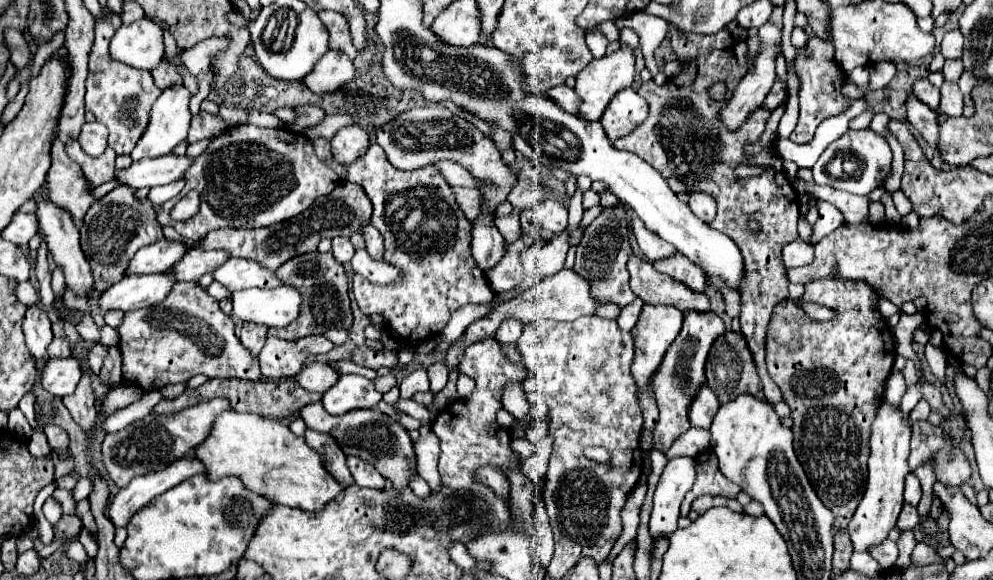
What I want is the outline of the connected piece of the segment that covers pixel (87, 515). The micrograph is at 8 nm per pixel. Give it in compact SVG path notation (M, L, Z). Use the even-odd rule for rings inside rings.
M88 499L81 500L77 503L76 515L81 519L84 528L95 533L95 541L97 542L97 525L92 515Z

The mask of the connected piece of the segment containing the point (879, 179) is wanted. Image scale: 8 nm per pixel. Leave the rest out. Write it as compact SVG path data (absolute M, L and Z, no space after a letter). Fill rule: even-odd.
M867 127L867 129L859 129L859 131L847 129L837 141L833 141L833 143L823 151L823 155L821 155L819 161L813 165L811 171L817 185L829 185L829 187L835 187L835 189L841 189L841 191L849 191L849 193L855 193L855 195L867 195L867 193L873 191L875 187L881 187L881 185L883 185L883 171L887 171L887 167L891 167L891 149L889 149L885 137L877 135L875 131L871 131L871 129ZM837 151L845 151L845 153L857 155L857 159L865 163L865 167L863 167L859 179L835 179L835 177L829 177L829 175L827 175L827 171L825 171L823 167L835 157ZM815 173L819 173L819 177L817 177Z

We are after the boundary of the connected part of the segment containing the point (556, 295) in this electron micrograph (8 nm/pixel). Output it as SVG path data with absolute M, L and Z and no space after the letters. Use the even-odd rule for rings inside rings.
M561 269L559 273L555 273L555 275L547 277L547 279L543 279L543 281L537 283L537 285L533 285L529 291L523 291L521 295L513 297L511 301L501 303L501 305L499 305L491 315L487 315L485 319L479 319L479 321L471 323L471 325L467 327L467 331L465 331L467 341L465 341L463 345L457 343L455 347L451 347L449 353L447 353L447 357L445 357L445 363L447 363L449 369L451 369L451 367L457 367L457 365L459 365L459 355L463 353L463 349L465 349L469 343L475 343L475 341L479 341L479 339L483 339L483 337L491 337L491 335L497 331L499 319L503 319L503 315L515 315L515 319L521 319L523 323L531 323L531 321L541 319L541 317L545 317L545 319L559 319L559 321L575 321L575 319L581 317L581 315L593 315L597 309L599 309L599 301L593 297L591 285L587 283L587 279L583 279L581 275L577 275L573 269Z

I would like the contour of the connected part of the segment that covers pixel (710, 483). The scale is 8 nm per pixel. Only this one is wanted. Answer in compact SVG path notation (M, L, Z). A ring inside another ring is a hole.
M713 449L703 451L701 455L695 457L695 467L697 467L697 481L695 485L689 489L689 493L685 495L685 501L681 505L681 517L687 517L691 501L701 497L701 495L723 495L723 497L735 497L741 487L733 481L729 481L717 463L717 455Z

